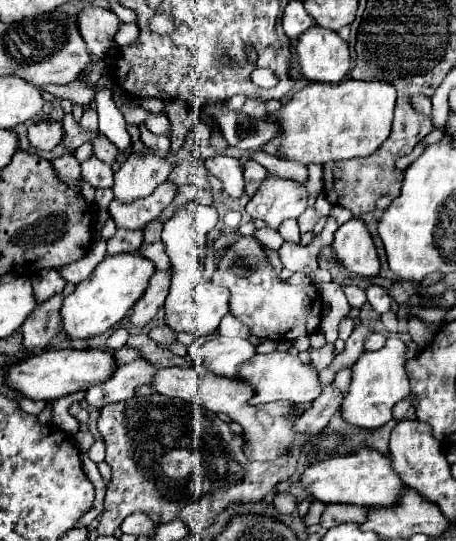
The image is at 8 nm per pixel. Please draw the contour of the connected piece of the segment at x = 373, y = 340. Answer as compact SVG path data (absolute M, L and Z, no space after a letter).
M369 333L365 337L365 351L377 351L377 349L381 349L383 343L385 343L385 335L381 335L381 333Z

